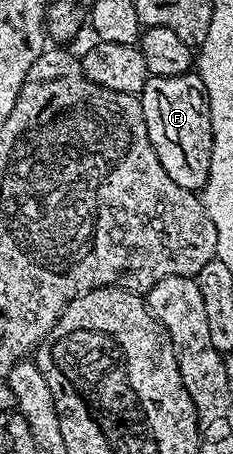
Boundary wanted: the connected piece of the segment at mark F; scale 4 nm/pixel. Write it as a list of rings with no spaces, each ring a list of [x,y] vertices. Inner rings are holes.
[[[196,72],[162,78],[151,76],[139,97],[143,120],[147,124],[147,136],[167,176],[171,176],[171,180],[175,180],[179,188],[204,191],[211,168],[213,133],[209,98],[205,94],[201,77]]]

